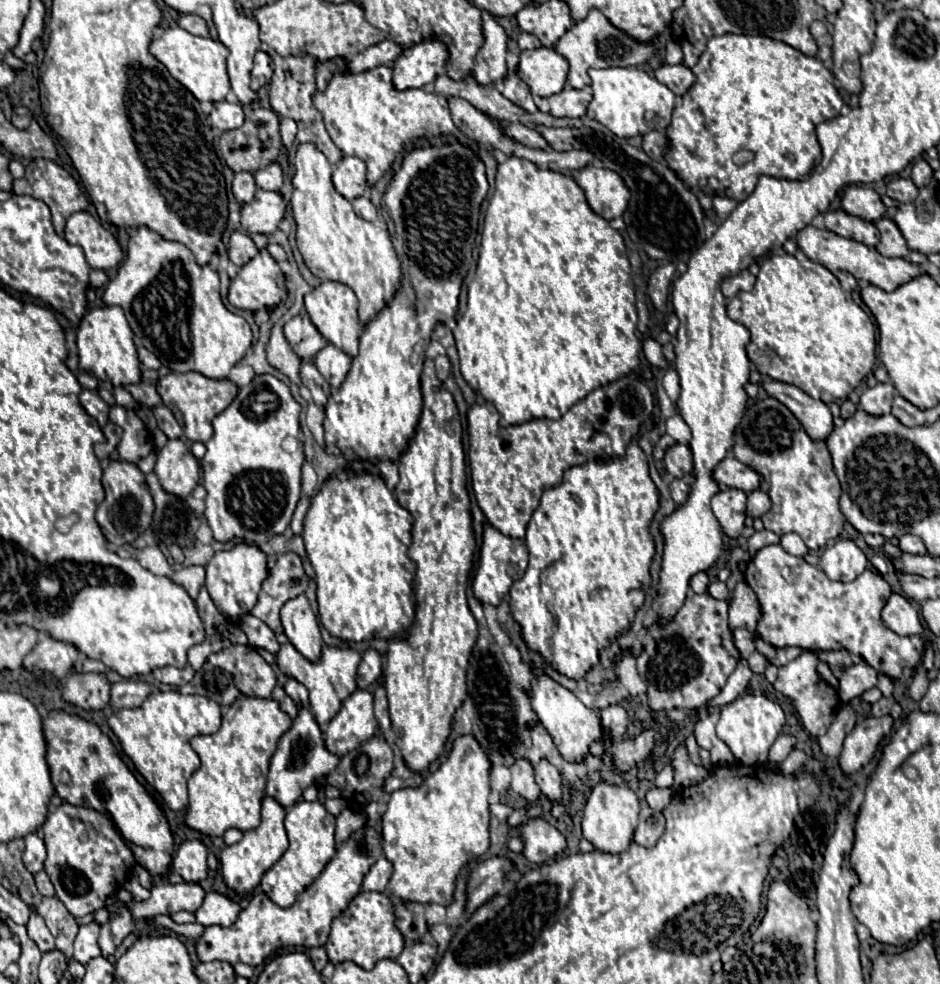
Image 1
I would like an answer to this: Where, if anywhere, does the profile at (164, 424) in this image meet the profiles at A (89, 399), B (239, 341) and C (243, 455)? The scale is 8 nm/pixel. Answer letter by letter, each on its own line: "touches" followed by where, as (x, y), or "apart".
A: apart
B: apart
C: apart

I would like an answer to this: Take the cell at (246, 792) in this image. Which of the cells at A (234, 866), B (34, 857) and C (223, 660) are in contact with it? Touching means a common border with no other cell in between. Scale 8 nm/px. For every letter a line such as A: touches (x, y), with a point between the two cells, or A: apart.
A: touches (260, 817)
B: apart
C: touches (255, 695)

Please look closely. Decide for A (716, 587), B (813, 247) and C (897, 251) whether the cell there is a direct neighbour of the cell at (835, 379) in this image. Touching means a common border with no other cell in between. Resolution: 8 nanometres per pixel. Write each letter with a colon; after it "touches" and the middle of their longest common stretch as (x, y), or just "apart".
A: apart
B: touches (818, 263)
C: apart

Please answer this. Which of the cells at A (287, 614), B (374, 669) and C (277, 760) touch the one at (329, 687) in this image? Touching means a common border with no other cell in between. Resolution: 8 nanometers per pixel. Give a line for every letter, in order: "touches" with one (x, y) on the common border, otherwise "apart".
A: touches (303, 655)
B: touches (356, 671)
C: touches (314, 718)

